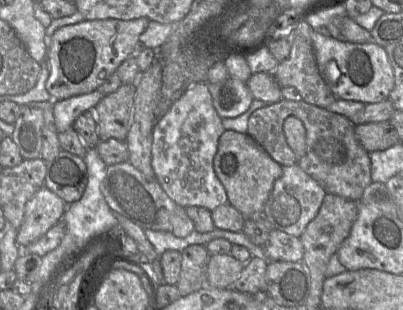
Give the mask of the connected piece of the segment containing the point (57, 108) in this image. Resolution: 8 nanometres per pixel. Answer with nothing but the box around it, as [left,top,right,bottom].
[49,89,103,132]

